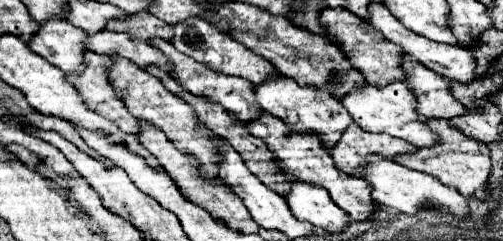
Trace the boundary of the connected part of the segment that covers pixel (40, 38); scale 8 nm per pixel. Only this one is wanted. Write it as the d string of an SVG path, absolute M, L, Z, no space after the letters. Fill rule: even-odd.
M49 18L39 24L27 46L63 72L79 72L85 62L83 40L85 32L65 18Z

